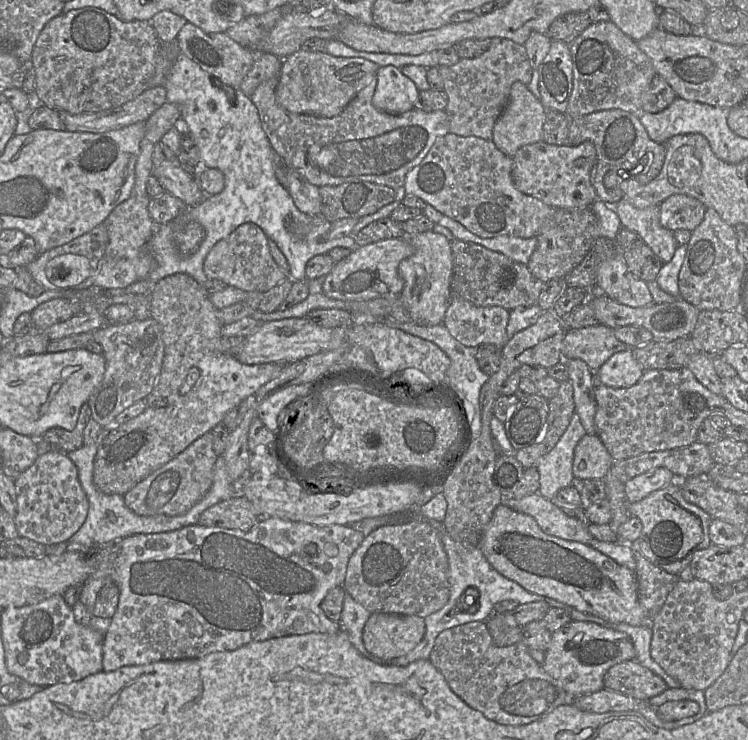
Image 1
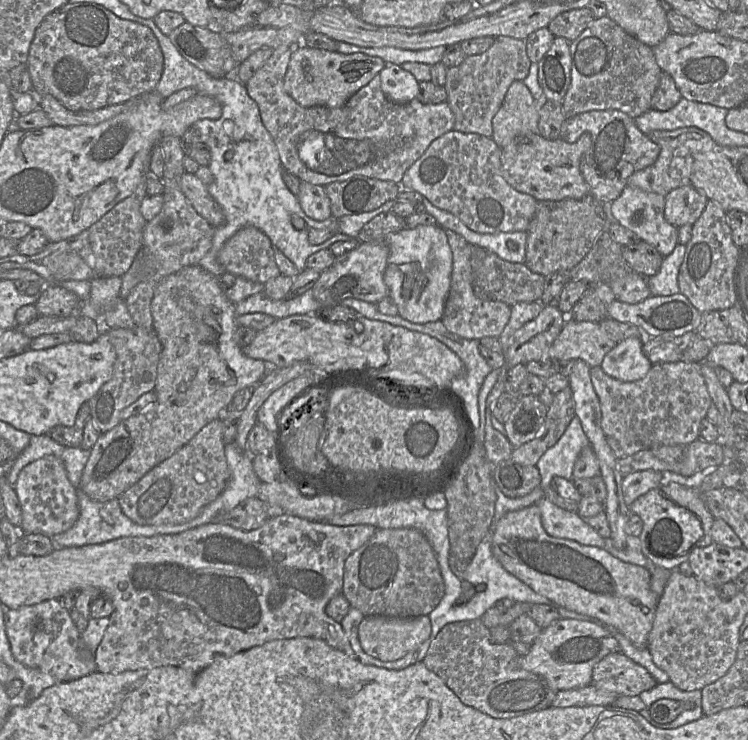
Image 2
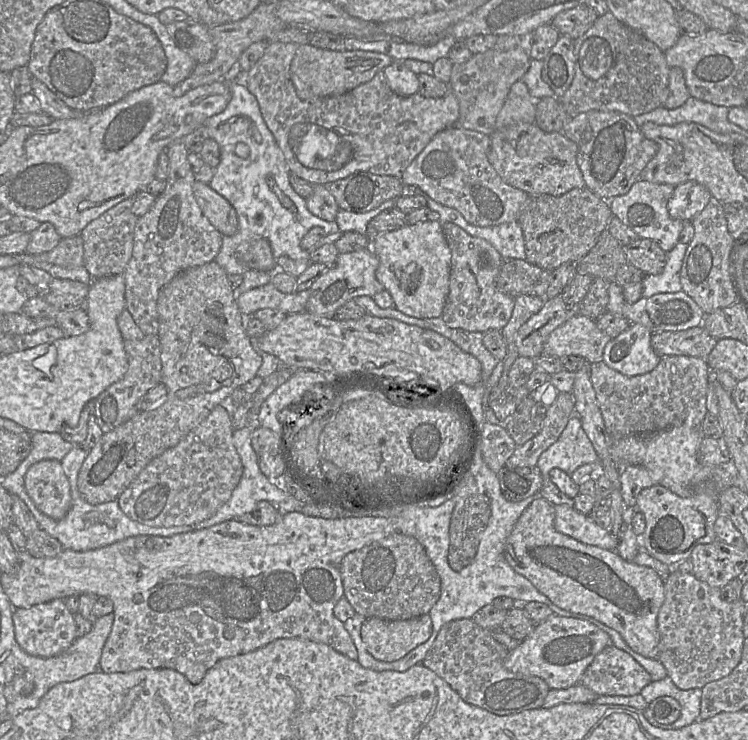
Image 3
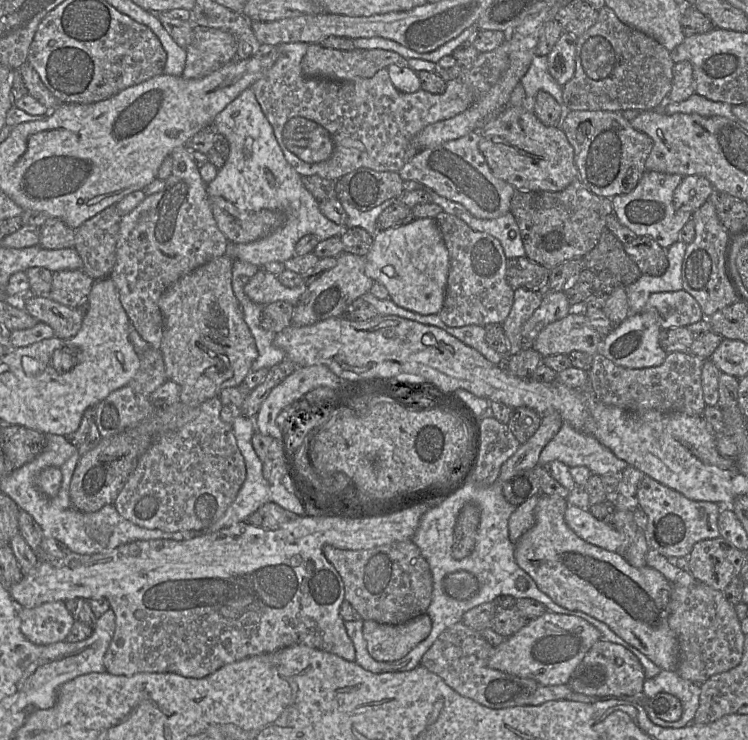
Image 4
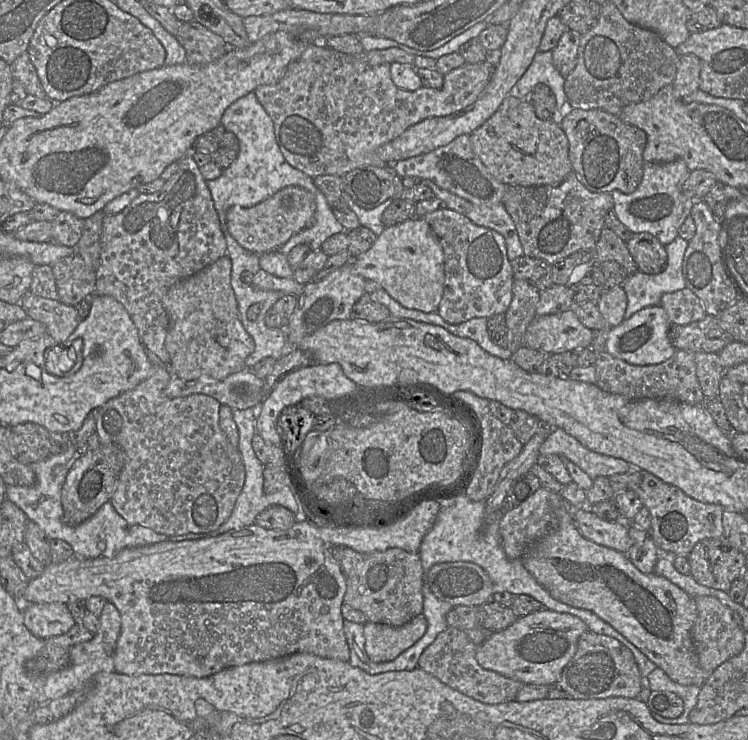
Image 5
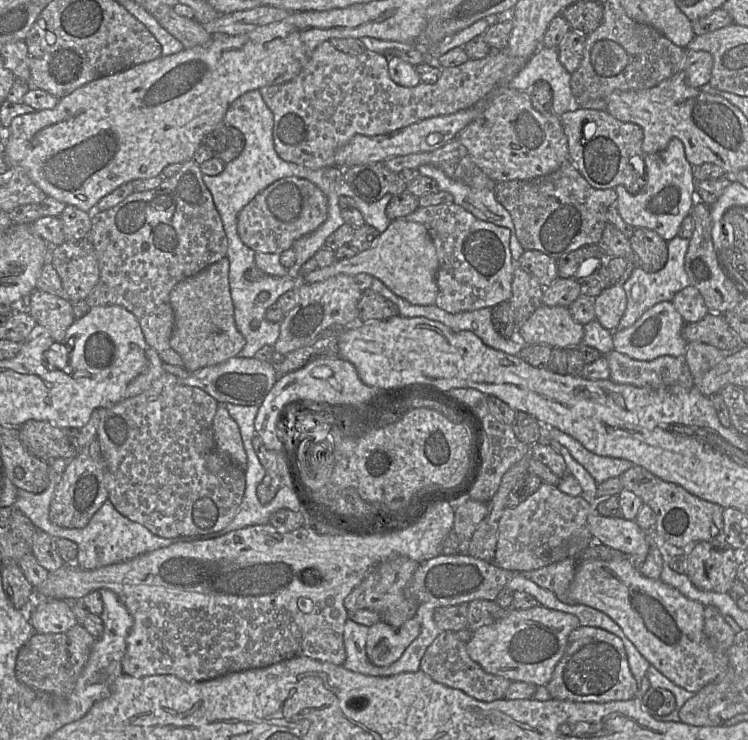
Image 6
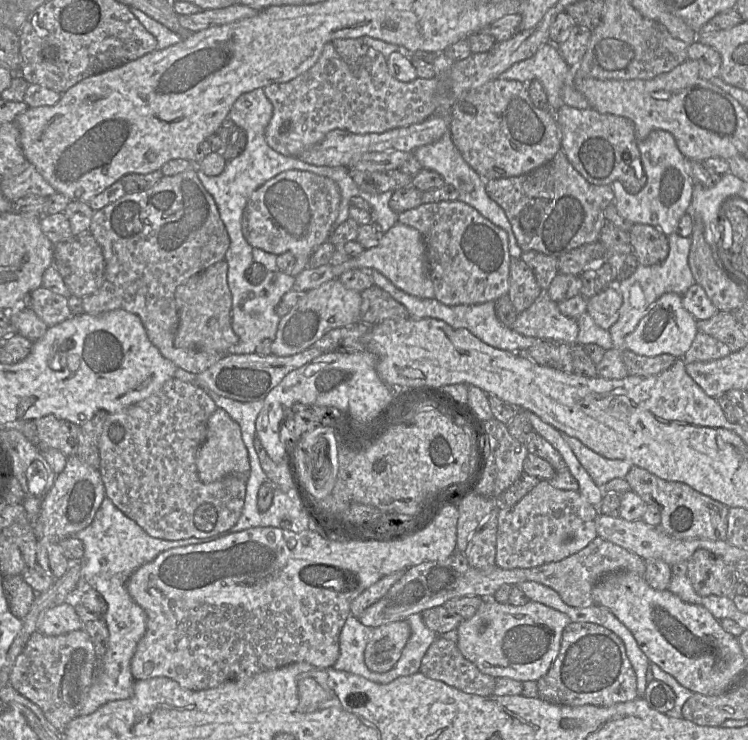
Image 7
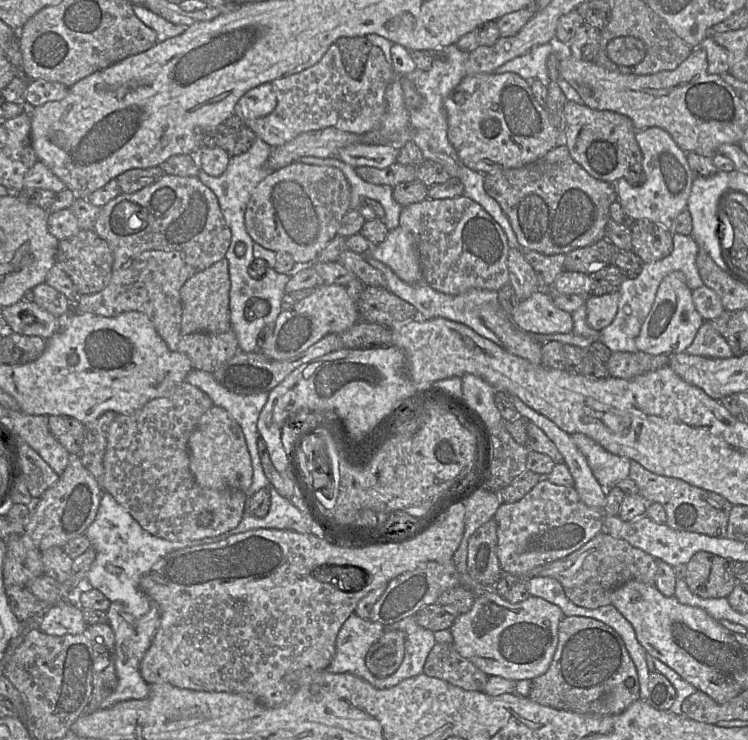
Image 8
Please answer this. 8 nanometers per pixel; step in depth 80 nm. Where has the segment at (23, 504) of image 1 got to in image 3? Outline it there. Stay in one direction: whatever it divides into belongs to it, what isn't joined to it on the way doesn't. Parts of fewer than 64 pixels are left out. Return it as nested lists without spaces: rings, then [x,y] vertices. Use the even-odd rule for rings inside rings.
[[[46,459],[33,464],[24,483],[36,507],[50,518],[61,520],[71,509],[70,484],[60,461]]]

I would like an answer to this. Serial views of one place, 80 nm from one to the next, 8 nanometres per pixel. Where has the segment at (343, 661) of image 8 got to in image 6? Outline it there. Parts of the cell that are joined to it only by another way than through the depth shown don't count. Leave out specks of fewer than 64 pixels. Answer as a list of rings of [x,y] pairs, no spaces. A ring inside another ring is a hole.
[[[347,619],[344,623],[343,642],[346,652],[346,659],[343,663],[344,668],[368,675],[372,672],[378,675],[388,674],[387,666],[379,667],[370,662],[366,654],[366,640],[368,626]]]

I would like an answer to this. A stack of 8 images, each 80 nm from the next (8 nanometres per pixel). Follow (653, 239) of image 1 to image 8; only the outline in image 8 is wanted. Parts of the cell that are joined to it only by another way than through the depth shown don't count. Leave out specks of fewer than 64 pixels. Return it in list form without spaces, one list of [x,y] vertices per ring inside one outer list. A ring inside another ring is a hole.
[[[649,127],[636,131],[635,139],[642,153],[645,182],[641,186],[633,186],[624,178],[613,182],[617,200],[625,214],[635,221],[647,219],[670,230],[675,218],[687,207],[695,176],[687,162],[686,153],[665,130]]]

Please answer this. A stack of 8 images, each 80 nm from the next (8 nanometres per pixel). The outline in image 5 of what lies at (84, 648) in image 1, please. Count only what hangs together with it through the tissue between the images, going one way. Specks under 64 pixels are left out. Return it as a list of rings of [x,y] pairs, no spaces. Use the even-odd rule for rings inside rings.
[[[59,602],[29,604],[23,617],[26,628],[41,639],[62,635],[76,624],[68,605]]]

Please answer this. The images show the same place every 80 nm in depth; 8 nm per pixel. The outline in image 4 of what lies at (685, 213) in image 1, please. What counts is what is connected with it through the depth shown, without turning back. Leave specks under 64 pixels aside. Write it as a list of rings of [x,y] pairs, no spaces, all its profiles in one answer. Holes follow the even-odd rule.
[[[703,176],[683,177],[673,195],[677,210],[692,213],[699,209],[714,192],[712,184]]]

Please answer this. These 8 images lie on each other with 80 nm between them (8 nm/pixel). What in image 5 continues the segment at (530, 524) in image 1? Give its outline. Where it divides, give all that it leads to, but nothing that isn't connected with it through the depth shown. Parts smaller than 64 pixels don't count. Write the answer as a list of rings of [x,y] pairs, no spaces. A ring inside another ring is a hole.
[[[566,508],[556,509],[556,517],[556,529],[537,541],[521,558],[524,568],[554,599],[589,610],[610,624],[673,681],[701,687],[712,673],[701,668],[692,640],[692,628],[697,618],[694,598],[655,572],[642,573],[625,554],[586,539]]]

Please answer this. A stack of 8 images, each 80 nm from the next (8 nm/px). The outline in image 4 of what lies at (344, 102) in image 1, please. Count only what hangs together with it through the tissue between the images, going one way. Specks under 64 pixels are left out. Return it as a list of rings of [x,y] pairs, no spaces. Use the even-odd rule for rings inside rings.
[[[309,44],[304,55],[301,68],[307,77],[324,78],[333,81],[350,81],[360,78],[371,78],[376,72],[395,64],[400,67],[407,66],[407,59],[394,51],[383,49],[343,51],[324,48],[320,44]]]

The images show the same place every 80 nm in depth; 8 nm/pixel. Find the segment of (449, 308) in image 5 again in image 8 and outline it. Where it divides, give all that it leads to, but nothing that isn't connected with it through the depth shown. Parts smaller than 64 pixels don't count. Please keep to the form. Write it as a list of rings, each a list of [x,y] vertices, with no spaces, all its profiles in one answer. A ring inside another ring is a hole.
[[[466,196],[446,199],[429,199],[402,208],[399,226],[409,231],[414,239],[424,281],[433,289],[459,295],[477,288],[498,291],[509,283],[507,257],[509,245],[501,226],[483,207]]]

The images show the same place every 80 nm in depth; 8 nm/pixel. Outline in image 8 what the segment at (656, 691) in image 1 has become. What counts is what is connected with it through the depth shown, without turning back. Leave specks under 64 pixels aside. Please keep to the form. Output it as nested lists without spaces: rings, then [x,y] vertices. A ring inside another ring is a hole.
[[[565,616],[558,626],[558,642],[550,666],[544,674],[531,680],[528,698],[558,710],[599,716],[616,715],[639,699],[638,675],[624,641],[614,629],[594,618]]]

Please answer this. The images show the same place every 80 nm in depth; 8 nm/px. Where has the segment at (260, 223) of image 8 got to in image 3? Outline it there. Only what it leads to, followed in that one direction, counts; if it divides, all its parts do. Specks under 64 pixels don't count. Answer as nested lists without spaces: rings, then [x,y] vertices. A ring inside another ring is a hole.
[[[199,180],[193,184],[193,193],[202,213],[223,236],[236,234],[237,213],[223,196]]]

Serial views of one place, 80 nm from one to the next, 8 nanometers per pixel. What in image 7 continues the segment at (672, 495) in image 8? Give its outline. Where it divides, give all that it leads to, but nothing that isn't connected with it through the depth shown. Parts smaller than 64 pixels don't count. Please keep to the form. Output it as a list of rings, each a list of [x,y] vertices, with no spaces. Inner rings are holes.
[[[633,465],[626,480],[647,505],[654,505],[661,513],[659,528],[676,539],[726,540],[728,511],[725,504],[699,493],[682,482],[666,481],[649,471]]]

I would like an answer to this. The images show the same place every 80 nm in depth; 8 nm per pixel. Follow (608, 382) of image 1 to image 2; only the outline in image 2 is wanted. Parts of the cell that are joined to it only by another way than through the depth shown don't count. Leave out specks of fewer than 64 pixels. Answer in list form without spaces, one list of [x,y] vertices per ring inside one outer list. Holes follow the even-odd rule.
[[[630,337],[609,351],[601,364],[603,371],[623,382],[634,382],[644,378],[653,364],[643,352],[640,337]]]

